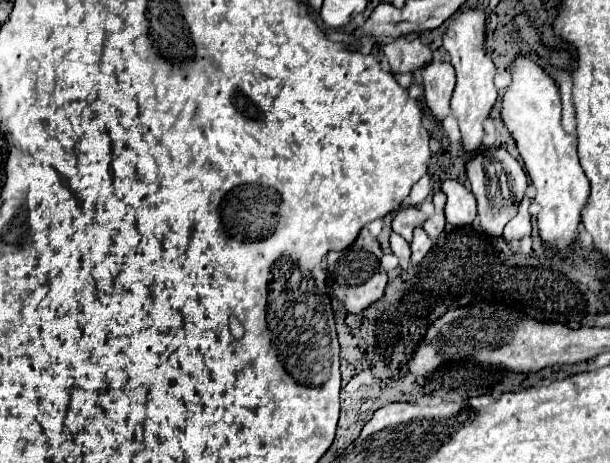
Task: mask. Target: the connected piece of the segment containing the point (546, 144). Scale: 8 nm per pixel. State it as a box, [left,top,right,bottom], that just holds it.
[500,55,590,253]

